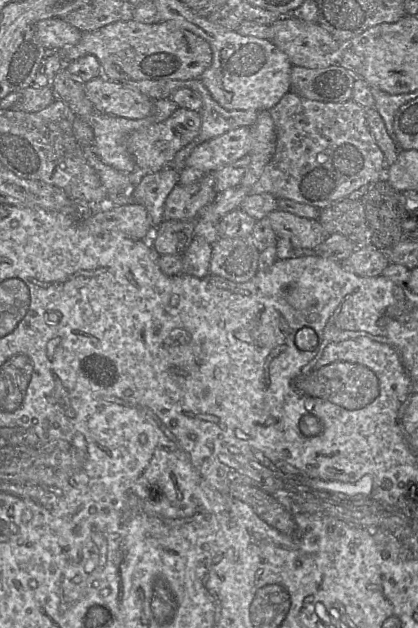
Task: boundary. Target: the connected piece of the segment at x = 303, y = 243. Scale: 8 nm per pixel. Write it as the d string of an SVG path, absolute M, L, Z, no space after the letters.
M274 210L266 216L277 237L290 240L303 251L312 251L329 235L317 219L299 217L289 212Z

